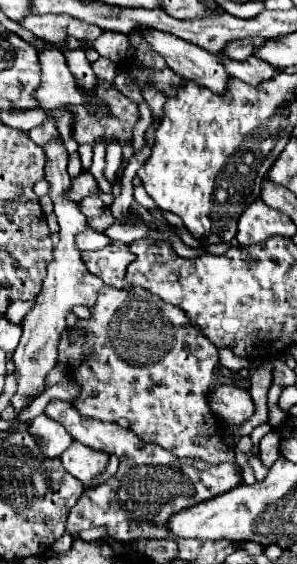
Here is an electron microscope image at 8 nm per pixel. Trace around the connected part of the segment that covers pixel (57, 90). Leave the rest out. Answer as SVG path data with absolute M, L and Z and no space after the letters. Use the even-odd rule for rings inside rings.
M54 48L40 52L40 64L42 64L42 86L38 86L38 90L34 92L34 98L38 98L40 106L54 108L64 104L76 106L86 104L86 98L80 92L74 76L70 74L62 52Z

